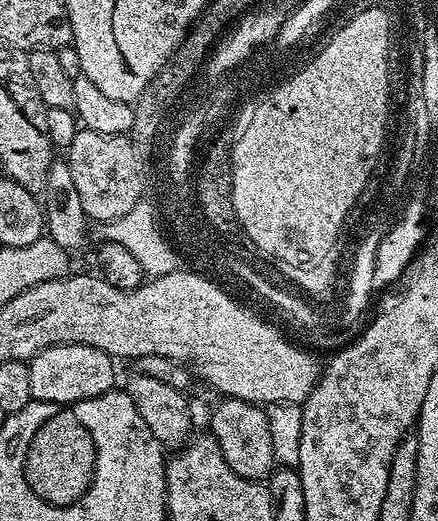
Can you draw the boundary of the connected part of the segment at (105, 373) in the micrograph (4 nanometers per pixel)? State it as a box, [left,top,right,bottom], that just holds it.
[29,344,114,407]

